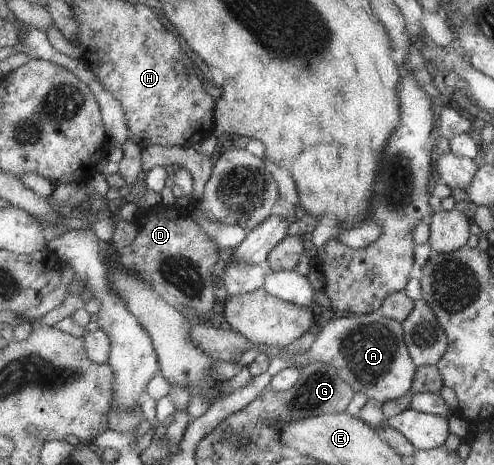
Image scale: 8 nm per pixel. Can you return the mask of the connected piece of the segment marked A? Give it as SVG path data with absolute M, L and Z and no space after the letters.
M379 310L363 315L337 315L337 319L329 321L318 332L317 339L308 350L308 358L331 364L335 369L338 369L339 375L356 392L362 392L368 399L377 400L382 404L389 401L405 400L411 393L418 367L406 344L403 324L384 316Z

